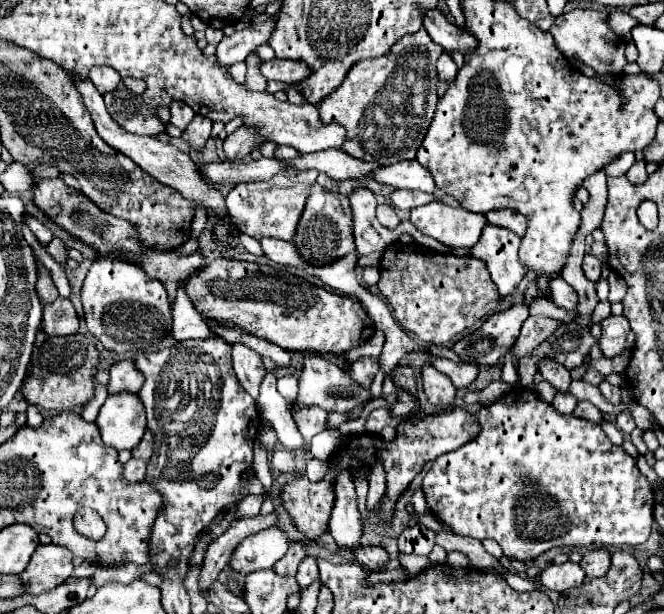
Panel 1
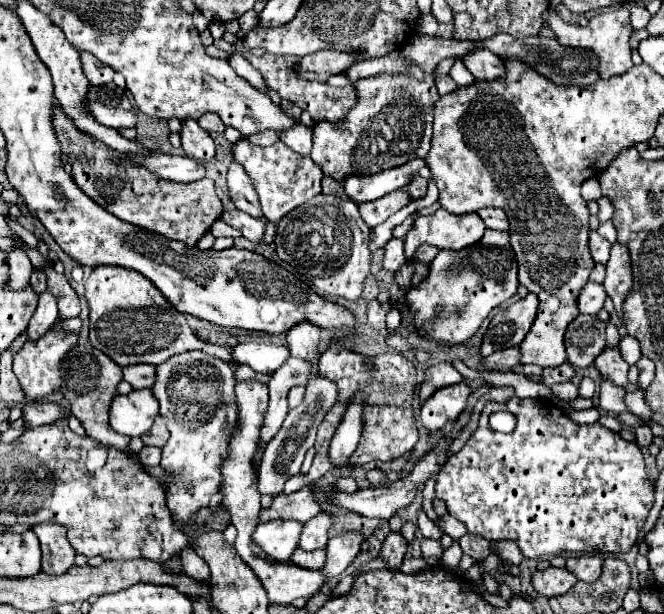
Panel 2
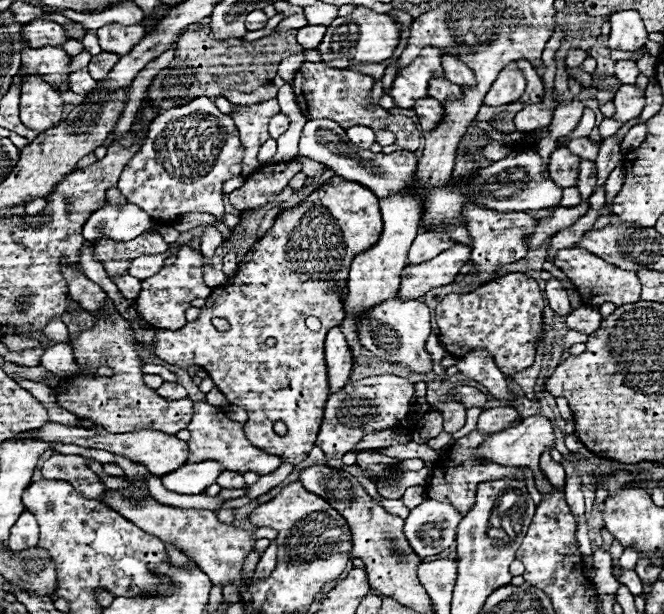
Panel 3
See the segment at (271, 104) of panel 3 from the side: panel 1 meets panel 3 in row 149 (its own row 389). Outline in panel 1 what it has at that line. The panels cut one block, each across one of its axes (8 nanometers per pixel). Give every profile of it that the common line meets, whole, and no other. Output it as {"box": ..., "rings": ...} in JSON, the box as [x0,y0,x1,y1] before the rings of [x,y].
{"box":[232,344,266,398],"rings":[[[234,344],[232,346],[232,366],[240,380],[240,386],[252,398],[258,398],[258,388],[266,374],[262,358],[256,352],[252,352],[250,348],[246,348],[244,344]]]}

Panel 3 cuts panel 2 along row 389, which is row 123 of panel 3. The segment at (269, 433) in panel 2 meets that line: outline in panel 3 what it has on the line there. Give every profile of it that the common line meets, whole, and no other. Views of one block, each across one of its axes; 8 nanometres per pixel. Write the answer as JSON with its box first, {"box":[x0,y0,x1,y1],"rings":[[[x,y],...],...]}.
{"box":[268,114,290,138],"rings":[[[276,114],[270,118],[270,124],[268,124],[268,130],[270,130],[270,138],[278,138],[280,134],[284,134],[290,126],[290,118],[284,116],[284,114]]]}

